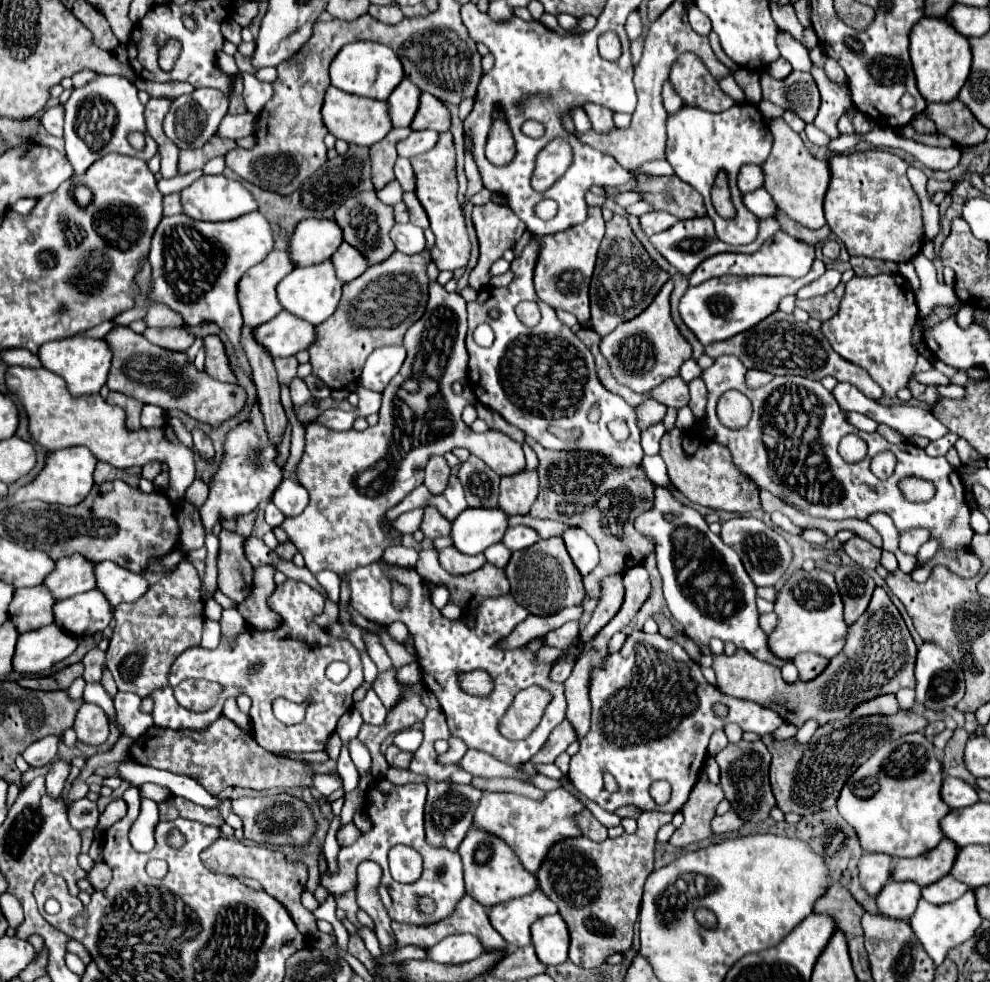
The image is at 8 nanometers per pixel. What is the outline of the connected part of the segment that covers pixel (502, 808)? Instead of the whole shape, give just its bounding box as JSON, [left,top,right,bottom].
[474,788,582,872]

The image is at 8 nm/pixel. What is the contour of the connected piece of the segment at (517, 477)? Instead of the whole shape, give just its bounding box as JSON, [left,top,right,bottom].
[500,470,538,514]

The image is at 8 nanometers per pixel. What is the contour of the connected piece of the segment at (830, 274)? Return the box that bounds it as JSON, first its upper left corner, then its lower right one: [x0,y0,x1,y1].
[796,268,840,298]

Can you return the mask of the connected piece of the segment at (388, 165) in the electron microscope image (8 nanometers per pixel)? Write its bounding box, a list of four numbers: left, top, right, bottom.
[370,128,412,190]

